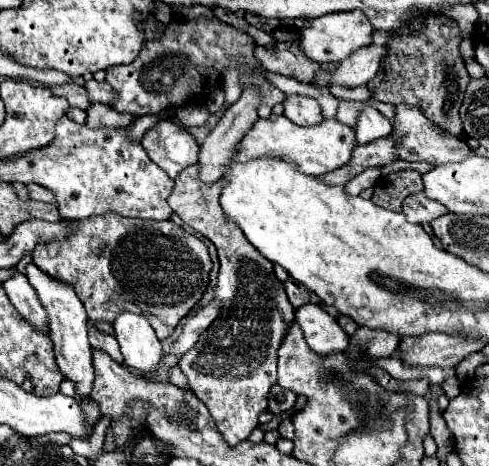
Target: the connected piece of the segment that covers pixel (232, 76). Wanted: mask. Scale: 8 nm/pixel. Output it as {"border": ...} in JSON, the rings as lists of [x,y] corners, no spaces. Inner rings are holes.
{"border":[[[226,70],[224,78],[222,78],[222,86],[224,86],[224,94],[226,94],[226,102],[224,102],[224,108],[232,106],[240,94],[242,94],[242,88],[238,84],[238,70]]]}

